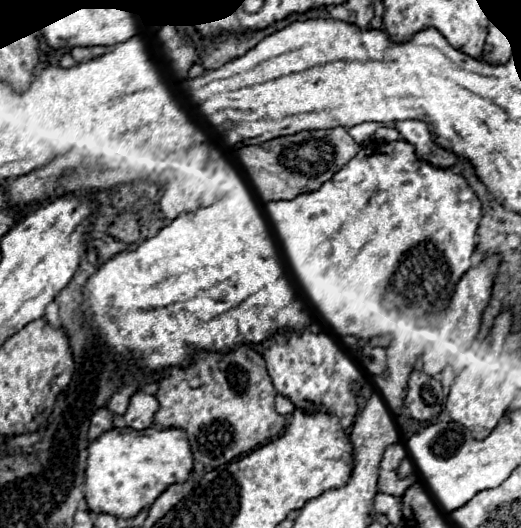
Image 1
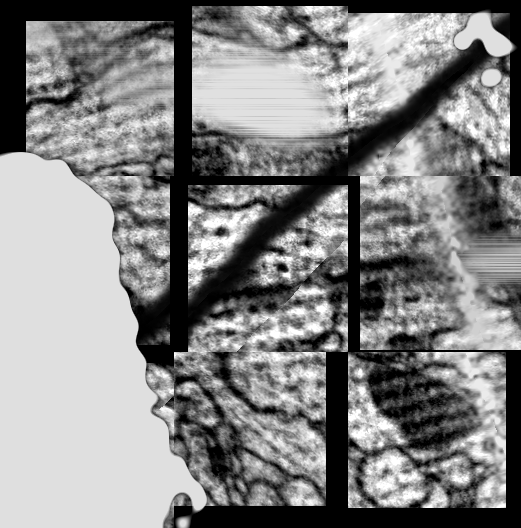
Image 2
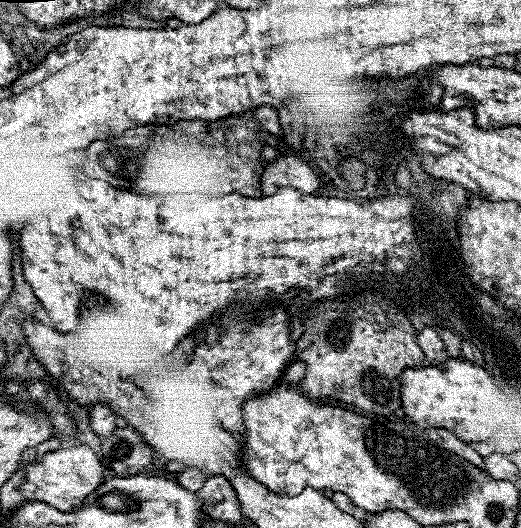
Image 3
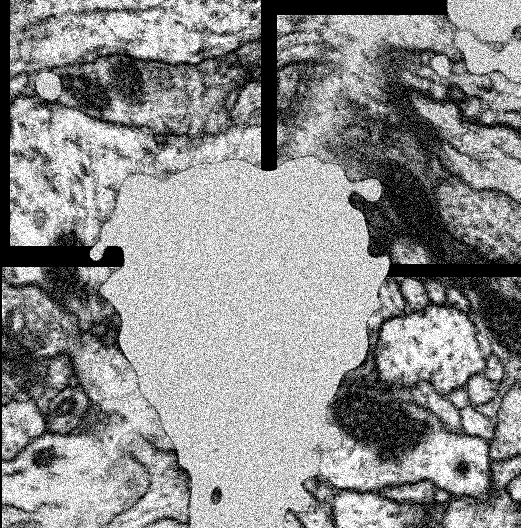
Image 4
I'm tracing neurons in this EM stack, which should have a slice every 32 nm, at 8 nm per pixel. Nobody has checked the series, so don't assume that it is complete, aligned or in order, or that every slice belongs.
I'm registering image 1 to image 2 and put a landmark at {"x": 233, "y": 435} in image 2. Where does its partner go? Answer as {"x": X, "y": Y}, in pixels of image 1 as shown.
{"x": 380, "y": 506}

